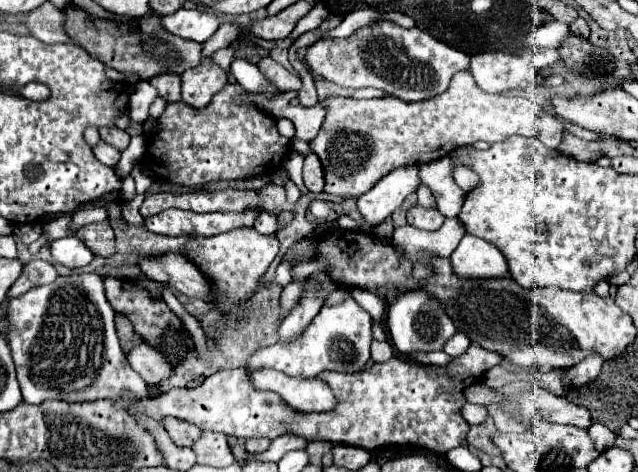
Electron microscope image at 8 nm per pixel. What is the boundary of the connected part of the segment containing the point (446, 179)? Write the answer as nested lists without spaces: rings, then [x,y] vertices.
[[[441,157],[439,161],[429,161],[419,165],[419,179],[427,185],[437,201],[439,213],[445,217],[457,217],[463,207],[465,191],[455,185],[453,169],[457,163],[451,157]]]

